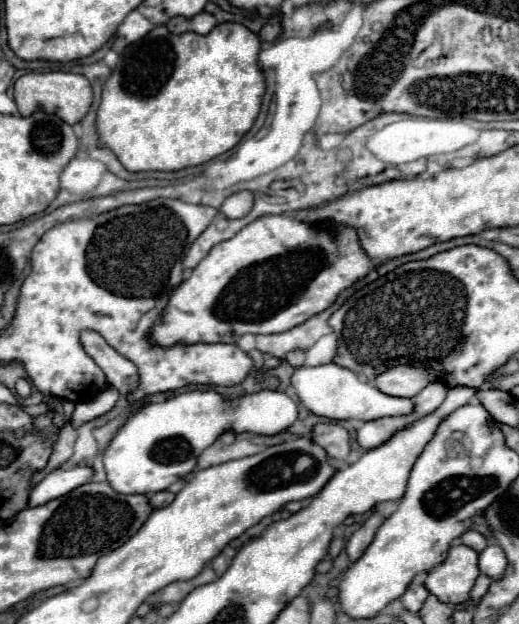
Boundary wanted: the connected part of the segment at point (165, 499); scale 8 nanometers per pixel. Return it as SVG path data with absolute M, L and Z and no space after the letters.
M159 491L159 493L155 493L155 495L151 497L151 505L153 505L155 509L159 509L159 507L169 505L173 499L175 499L175 495L173 495L171 491Z

